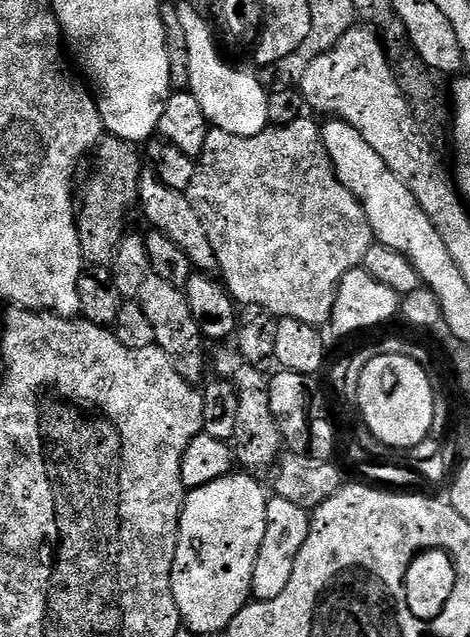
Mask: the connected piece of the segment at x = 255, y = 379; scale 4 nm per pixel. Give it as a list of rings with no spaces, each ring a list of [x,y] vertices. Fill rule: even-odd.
[[[240,355],[221,357],[218,359],[217,365],[221,368],[220,376],[231,379],[238,395],[238,414],[231,440],[236,464],[250,474],[262,475],[261,473],[267,472],[269,468],[271,468],[270,470],[274,468],[275,458],[283,449],[279,427],[275,423],[275,415],[271,415],[269,377],[261,374],[262,370],[258,366],[249,364]]]

